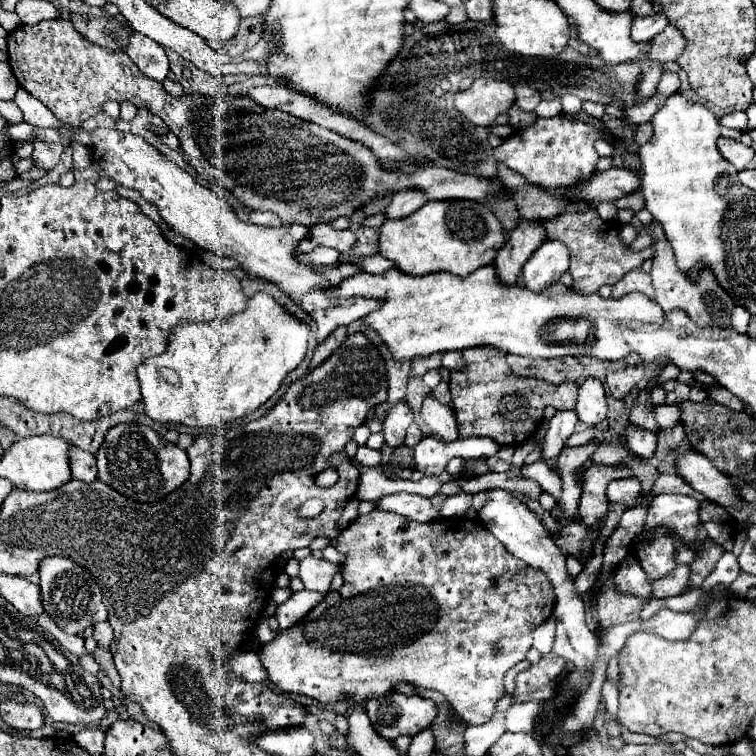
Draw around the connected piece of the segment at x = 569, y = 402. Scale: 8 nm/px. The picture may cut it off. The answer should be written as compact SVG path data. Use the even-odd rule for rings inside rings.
M491 346L463 350L463 358L467 362L467 368L463 372L451 372L449 378L451 400L455 416L459 418L461 438L489 436L501 446L521 446L525 440L531 440L531 436L537 432L543 420L543 410L547 406L553 406L557 410L575 408L575 382L551 384L547 380L515 376L505 360L505 354Z

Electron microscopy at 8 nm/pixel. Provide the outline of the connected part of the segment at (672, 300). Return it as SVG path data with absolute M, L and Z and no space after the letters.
M633 218L633 226L639 232L653 234L655 258L653 258L651 278L653 278L653 288L655 288L655 302L663 308L663 312L671 312L671 310L679 308L679 310L685 310L689 314L689 318L701 328L729 328L731 326L731 310L733 310L735 302L731 300L731 296L727 296L727 292L723 292L719 288L719 284L715 284L715 276L711 276L711 272L707 272L707 268L695 268L695 272L691 272L691 276L683 274L677 268L673 248L667 242L663 228L657 222L653 222L651 226L643 226L641 222L637 222Z

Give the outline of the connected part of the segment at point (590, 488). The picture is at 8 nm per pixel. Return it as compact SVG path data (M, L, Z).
M591 464L583 474L583 496L579 504L579 518L585 526L601 522L607 514L607 484L619 478L631 478L633 470L629 466L605 466Z

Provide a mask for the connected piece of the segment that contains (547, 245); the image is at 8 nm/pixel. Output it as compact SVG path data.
M543 242L539 252L523 266L525 286L533 292L543 292L551 284L559 282L563 272L569 268L569 252L561 242Z

